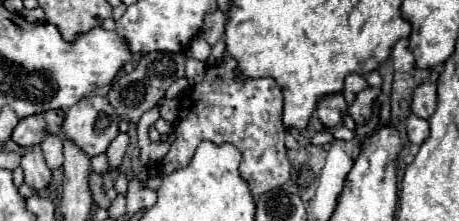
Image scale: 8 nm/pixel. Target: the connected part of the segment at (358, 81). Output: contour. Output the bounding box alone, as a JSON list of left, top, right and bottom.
[344,74,368,104]

